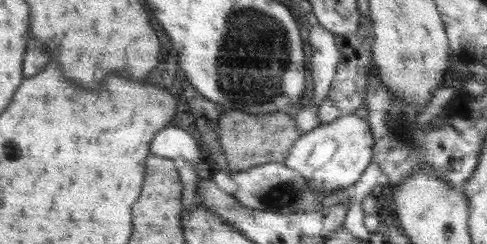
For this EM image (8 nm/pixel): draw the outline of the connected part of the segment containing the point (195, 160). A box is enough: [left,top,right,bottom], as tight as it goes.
[150,127,204,166]

